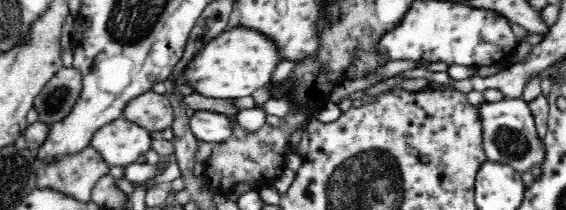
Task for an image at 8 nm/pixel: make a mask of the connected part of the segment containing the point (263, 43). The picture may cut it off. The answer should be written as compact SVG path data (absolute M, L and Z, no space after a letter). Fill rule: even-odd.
M236 25L196 52L196 58L192 58L192 62L182 70L179 80L205 97L242 98L251 96L254 90L264 88L268 83L272 84L274 68L280 61L282 55L270 38L258 34L257 30Z

